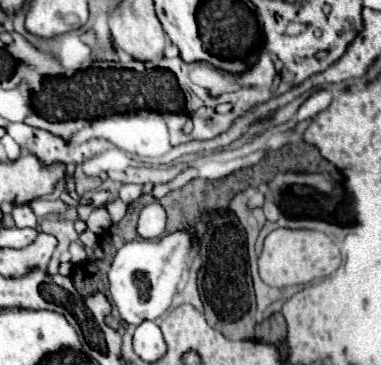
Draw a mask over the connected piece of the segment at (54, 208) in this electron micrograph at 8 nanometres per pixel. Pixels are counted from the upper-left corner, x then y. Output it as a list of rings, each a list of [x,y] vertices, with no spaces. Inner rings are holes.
[[[42,198],[32,200],[32,204],[28,204],[28,206],[32,208],[32,212],[34,212],[36,216],[46,216],[48,212],[64,212],[64,208],[66,208],[60,200],[48,202],[48,200],[42,200]]]

